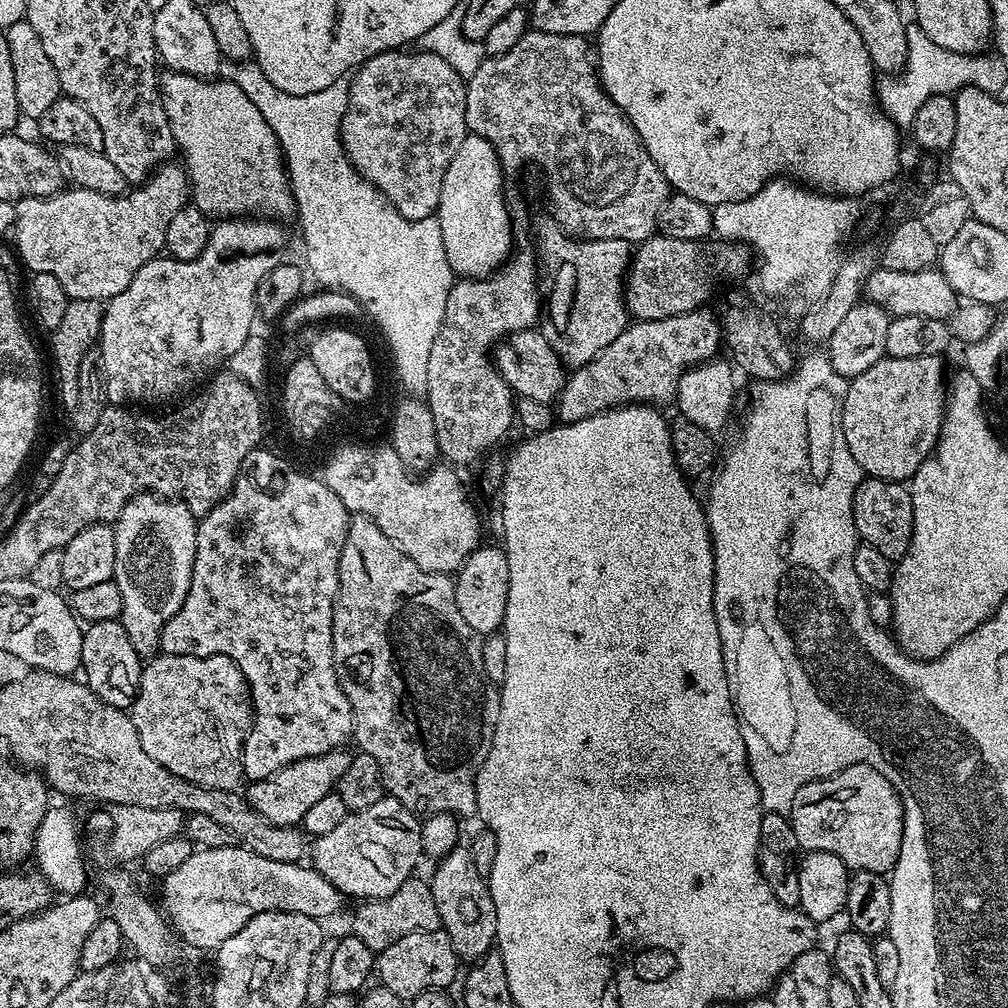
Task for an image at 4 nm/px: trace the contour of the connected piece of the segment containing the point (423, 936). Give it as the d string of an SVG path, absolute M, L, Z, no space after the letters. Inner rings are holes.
M415 932L398 938L398 942L386 946L386 950L378 953L374 960L374 972L386 990L394 990L394 994L402 998L411 998L422 994L422 990L448 988L455 980L457 983L456 964L456 951L445 932Z

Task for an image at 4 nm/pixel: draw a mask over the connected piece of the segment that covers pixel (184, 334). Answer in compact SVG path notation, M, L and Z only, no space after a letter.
M224 218L211 225L208 241L202 250L202 254L193 260L174 260L171 258L157 258L146 262L134 278L130 278L130 286L122 290L114 299L107 301L102 318L102 330L98 341L98 351L100 361L104 367L104 391L106 400L112 406L148 406L144 404L160 404L163 400L172 400L179 392L184 392L195 380L203 378L207 372L215 373L220 363L228 362L234 353L242 349L242 344L246 342L248 336L253 335L252 323L258 320L258 309L256 307L256 291L260 285L260 280L270 274L277 264L281 263L280 251L284 248L284 228L283 223L272 218Z

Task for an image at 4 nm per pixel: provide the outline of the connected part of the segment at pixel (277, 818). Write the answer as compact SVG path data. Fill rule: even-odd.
M344 750L327 752L314 758L306 758L278 770L269 780L254 780L247 786L246 795L250 806L275 824L299 825L303 821L306 810L320 801L324 795L330 794L335 789L336 783L346 774L352 756Z

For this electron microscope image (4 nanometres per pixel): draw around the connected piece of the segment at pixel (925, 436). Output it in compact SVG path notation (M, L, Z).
M885 355L883 360L874 362L870 370L862 370L862 374L851 377L848 380L846 399L848 400L845 408L845 432L848 433L848 443L851 444L852 452L855 452L856 459L860 460L864 476L874 480L895 480L897 482L911 481L912 475L922 466L929 456L936 450L936 443L940 440L940 429L944 427L944 409L946 407L946 376L944 380L945 361L938 356L923 356L922 358L894 358Z

